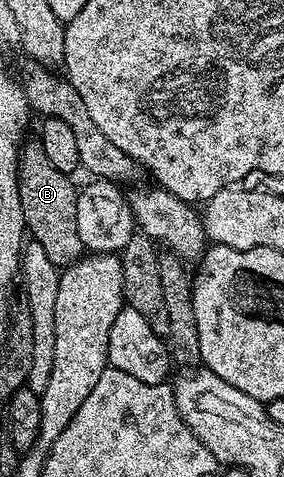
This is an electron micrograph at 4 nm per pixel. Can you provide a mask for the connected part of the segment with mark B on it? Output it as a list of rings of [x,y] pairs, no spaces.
[[[23,142],[18,153],[20,209],[24,213],[29,238],[42,246],[44,253],[48,253],[49,259],[59,269],[69,267],[84,254],[79,230],[76,227],[76,203],[79,188],[74,187],[74,181],[71,176],[60,173],[60,169],[52,166],[52,161],[48,161],[41,142]]]

